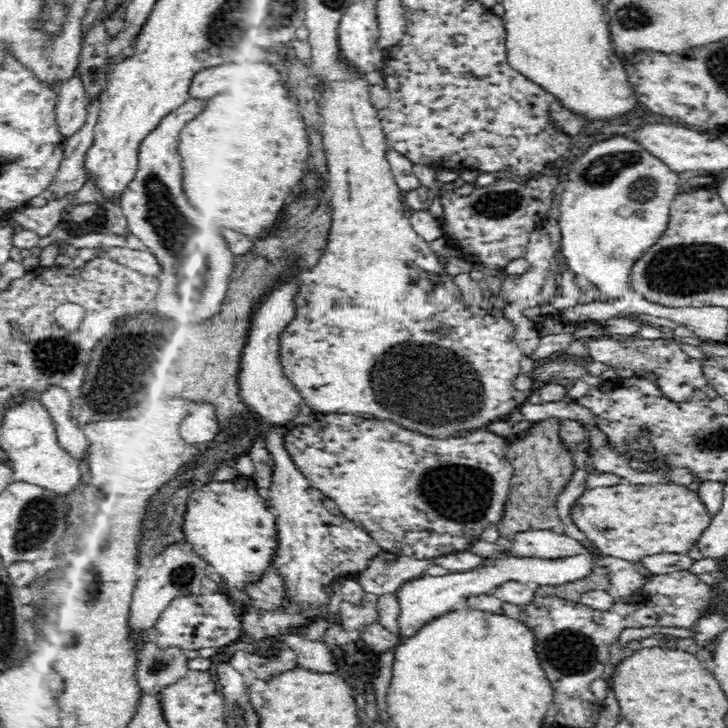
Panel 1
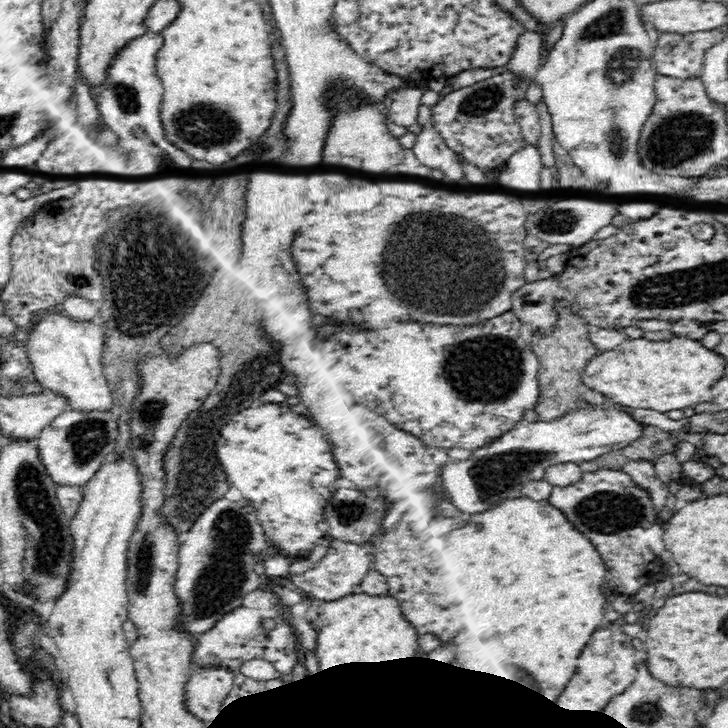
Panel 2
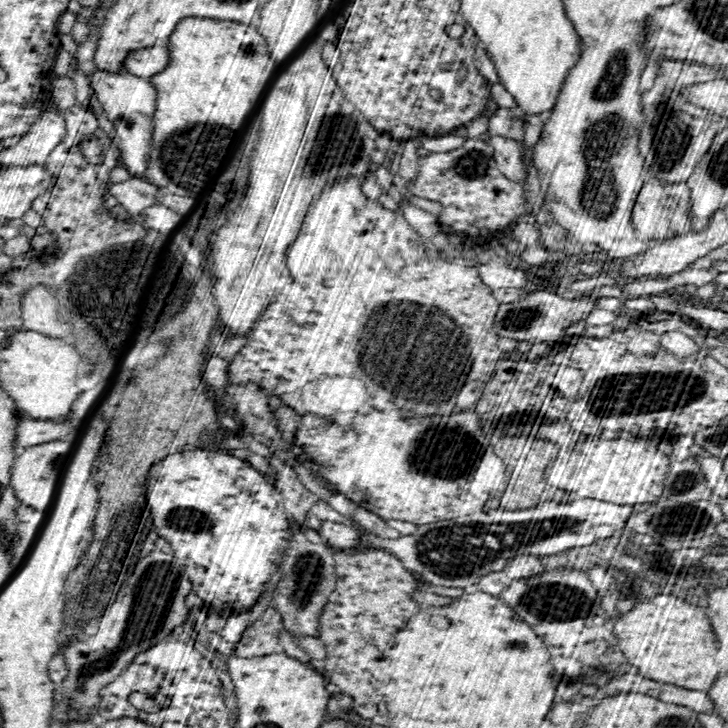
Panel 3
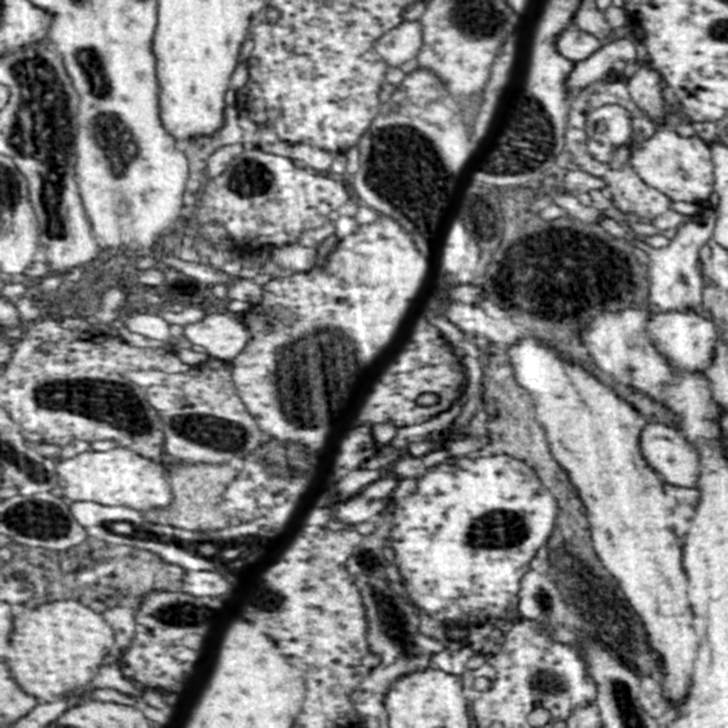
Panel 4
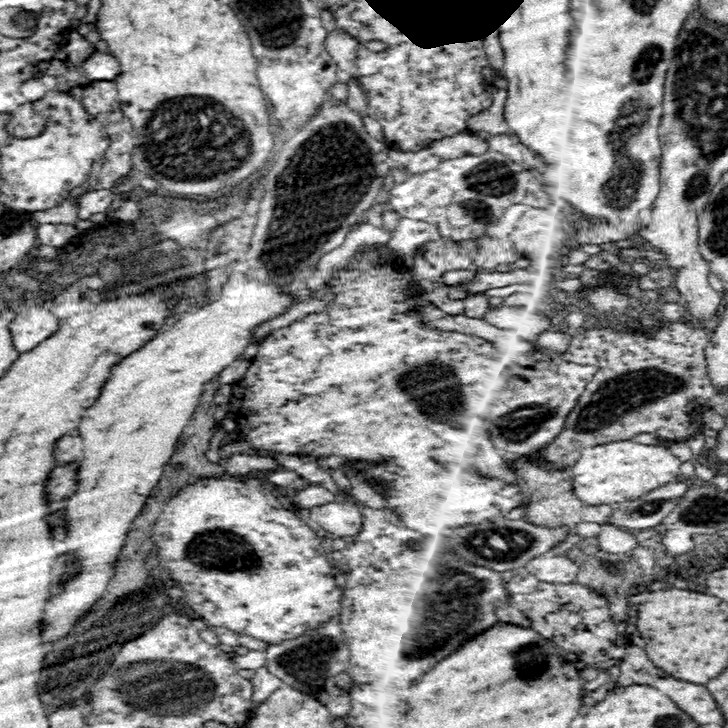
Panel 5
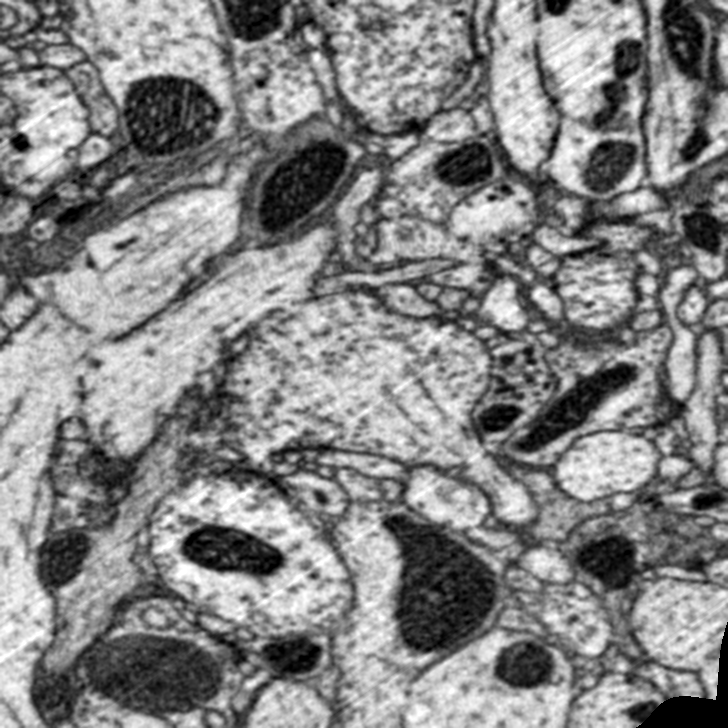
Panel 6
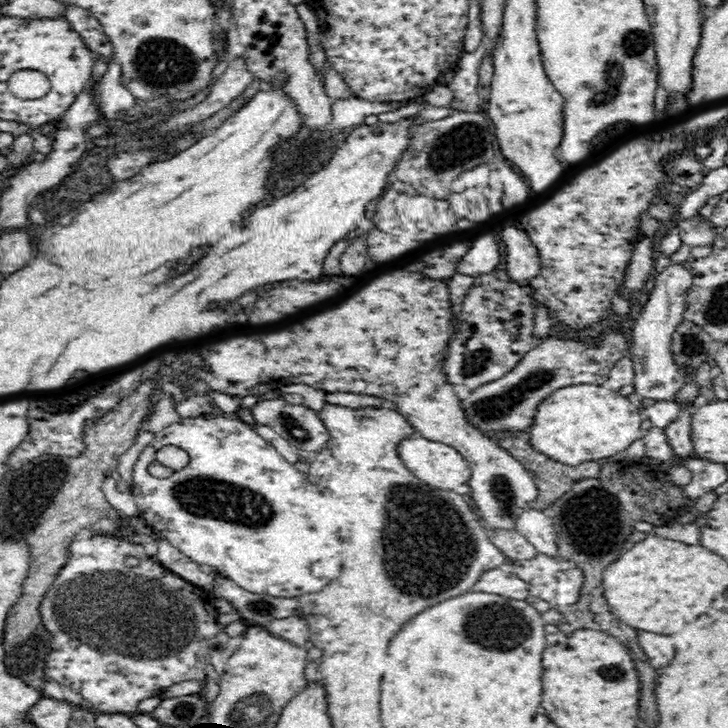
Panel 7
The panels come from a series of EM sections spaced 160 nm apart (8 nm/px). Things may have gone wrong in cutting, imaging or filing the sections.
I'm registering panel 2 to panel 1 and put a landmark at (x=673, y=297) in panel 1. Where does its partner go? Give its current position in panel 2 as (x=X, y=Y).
(x=666, y=173)

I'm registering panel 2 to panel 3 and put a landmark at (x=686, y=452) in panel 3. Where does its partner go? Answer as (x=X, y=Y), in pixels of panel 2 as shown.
(x=722, y=348)

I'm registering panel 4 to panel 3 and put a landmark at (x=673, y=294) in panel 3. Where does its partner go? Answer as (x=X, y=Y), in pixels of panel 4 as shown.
(x=52, y=296)

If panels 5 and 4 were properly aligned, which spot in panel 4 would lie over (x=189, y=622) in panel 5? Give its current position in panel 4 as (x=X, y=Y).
(x=530, y=613)

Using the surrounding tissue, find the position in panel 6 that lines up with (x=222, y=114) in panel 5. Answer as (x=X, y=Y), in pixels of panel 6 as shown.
(x=203, y=102)

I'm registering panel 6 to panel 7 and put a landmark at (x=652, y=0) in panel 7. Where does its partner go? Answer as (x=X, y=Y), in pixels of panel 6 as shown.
(x=649, y=21)

